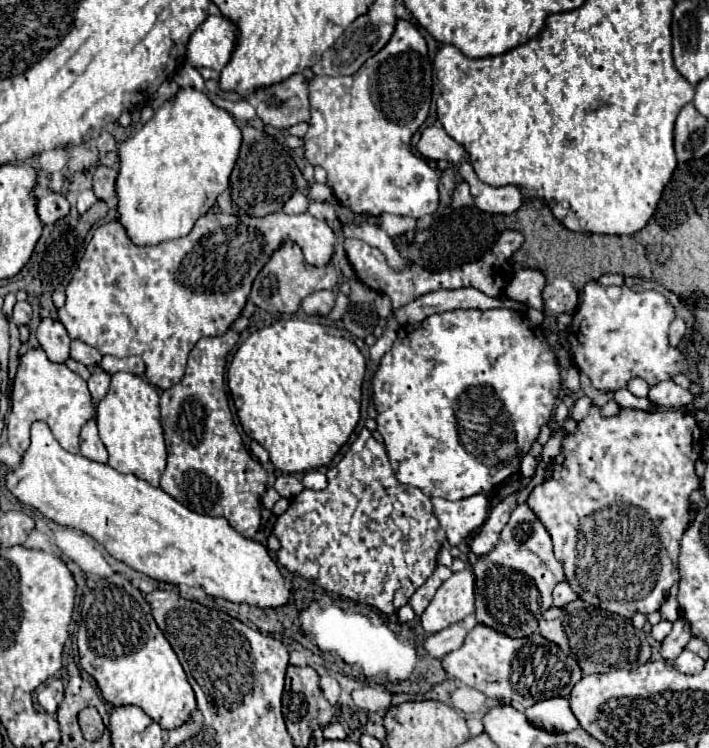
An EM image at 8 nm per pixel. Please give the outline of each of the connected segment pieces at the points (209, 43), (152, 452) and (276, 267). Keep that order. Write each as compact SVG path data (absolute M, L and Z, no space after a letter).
M207 16L207 20L191 34L187 44L187 62L195 68L221 70L237 42L237 28L223 16Z
M117 372L111 376L111 388L97 406L99 436L109 452L107 464L123 474L137 474L151 486L159 486L159 478L165 470L165 440L159 416L159 394L145 378Z
M285 242L271 254L267 264L257 274L249 300L267 312L291 314L301 308L301 298L317 290L335 290L335 286L337 286L337 272L331 264L321 268L309 266L301 254L301 248L295 242Z

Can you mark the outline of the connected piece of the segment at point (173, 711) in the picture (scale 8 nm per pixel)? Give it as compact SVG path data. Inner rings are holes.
M111 574L107 578L99 578L95 588L83 596L81 608L83 624L77 632L77 646L81 656L81 668L95 678L103 700L111 706L139 706L149 718L153 718L163 730L173 730L185 724L195 710L195 692L183 672L183 666L173 652L167 638L161 634L151 616L151 606L145 602L145 596L139 588L131 586L131 582L121 574Z

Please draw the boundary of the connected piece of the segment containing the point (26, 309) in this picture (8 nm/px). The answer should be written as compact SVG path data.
M17 302L13 308L13 322L17 326L21 326L21 324L27 324L29 318L31 318L31 304L29 302Z

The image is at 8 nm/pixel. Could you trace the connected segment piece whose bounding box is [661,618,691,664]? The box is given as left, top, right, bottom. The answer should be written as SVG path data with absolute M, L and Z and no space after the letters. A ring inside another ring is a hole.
M679 618L675 624L673 624L673 632L663 640L663 646L661 646L661 656L673 664L675 658L683 652L683 648L687 646L687 642L691 640L691 630L689 630L689 624Z

